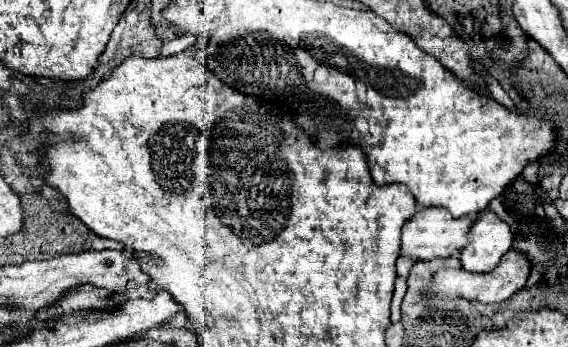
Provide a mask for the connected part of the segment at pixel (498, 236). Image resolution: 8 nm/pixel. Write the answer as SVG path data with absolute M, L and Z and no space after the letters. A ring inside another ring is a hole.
M490 207L484 209L468 233L468 245L460 251L460 261L466 271L490 271L500 257L510 249L512 233Z

